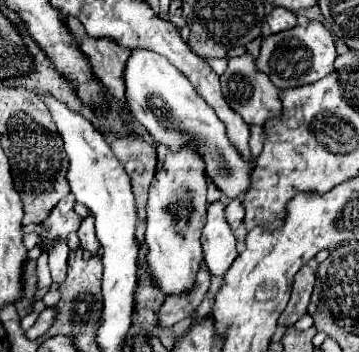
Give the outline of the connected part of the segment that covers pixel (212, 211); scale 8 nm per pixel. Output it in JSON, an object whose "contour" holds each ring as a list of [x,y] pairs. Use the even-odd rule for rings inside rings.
{"contour":[[[229,198],[209,204],[207,224],[205,224],[203,236],[201,236],[205,264],[211,270],[211,274],[215,274],[215,276],[225,274],[229,270],[229,266],[233,264],[233,260],[237,258],[235,236],[225,220],[225,204],[227,202],[229,202]]]}

